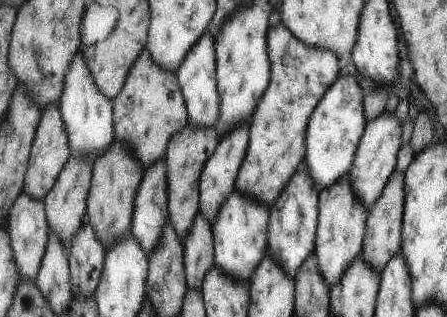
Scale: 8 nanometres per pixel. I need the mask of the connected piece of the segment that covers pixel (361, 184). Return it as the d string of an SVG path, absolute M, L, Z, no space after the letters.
M385 111L374 120L368 121L350 169L352 189L356 193L357 199L368 211L371 211L373 203L382 194L389 176L395 169L395 157L397 157L399 149L401 149L401 123L393 112Z

